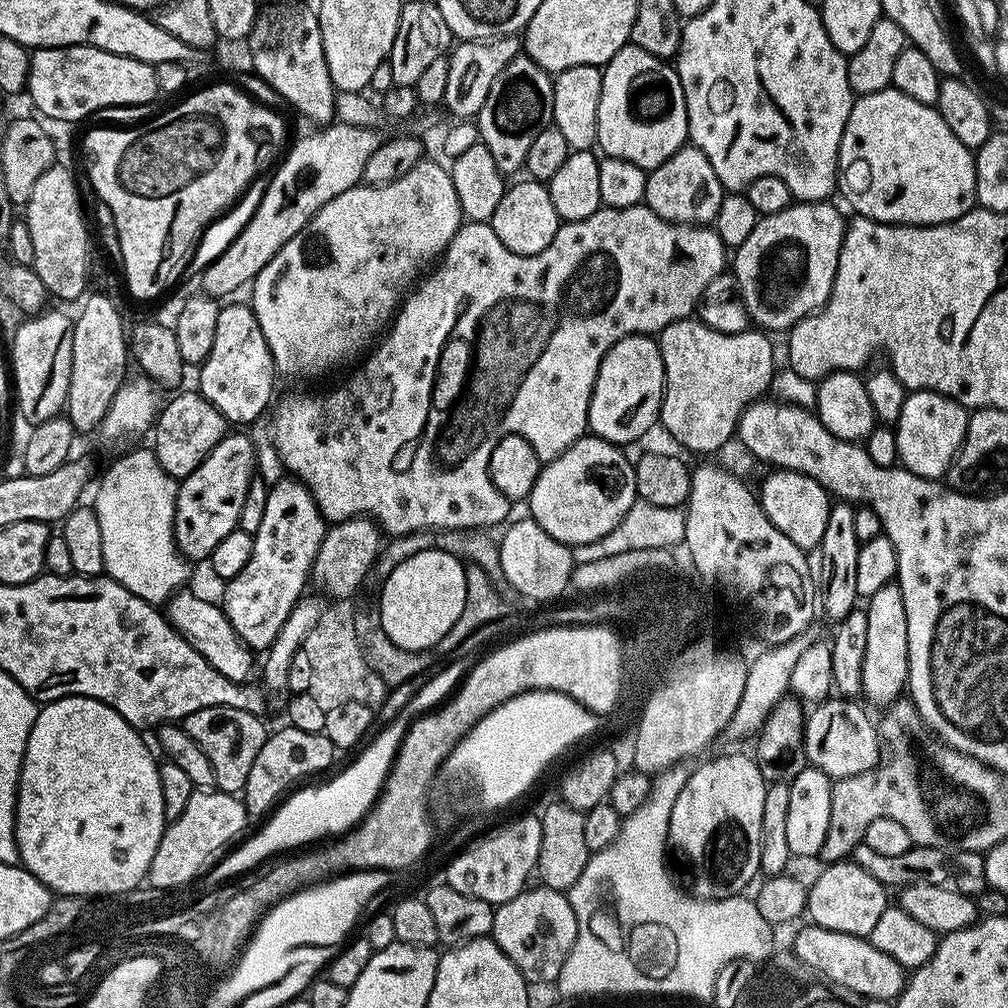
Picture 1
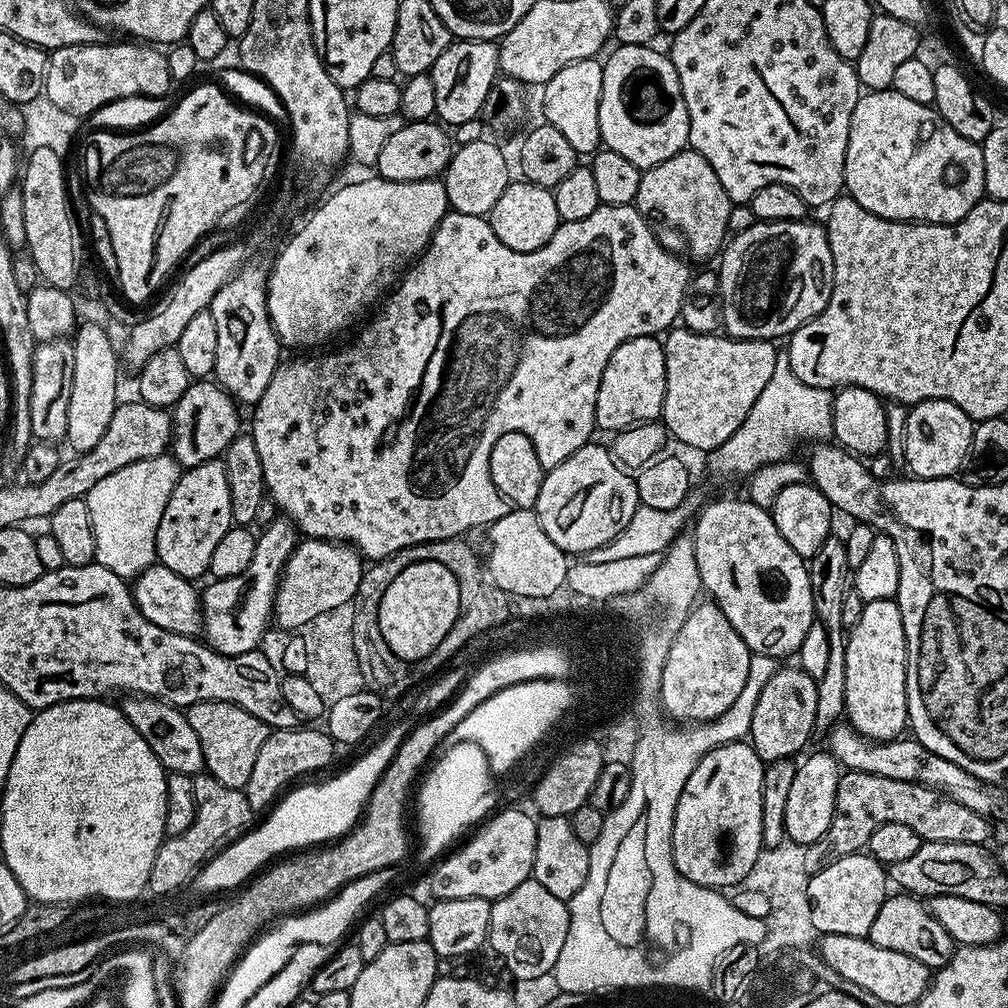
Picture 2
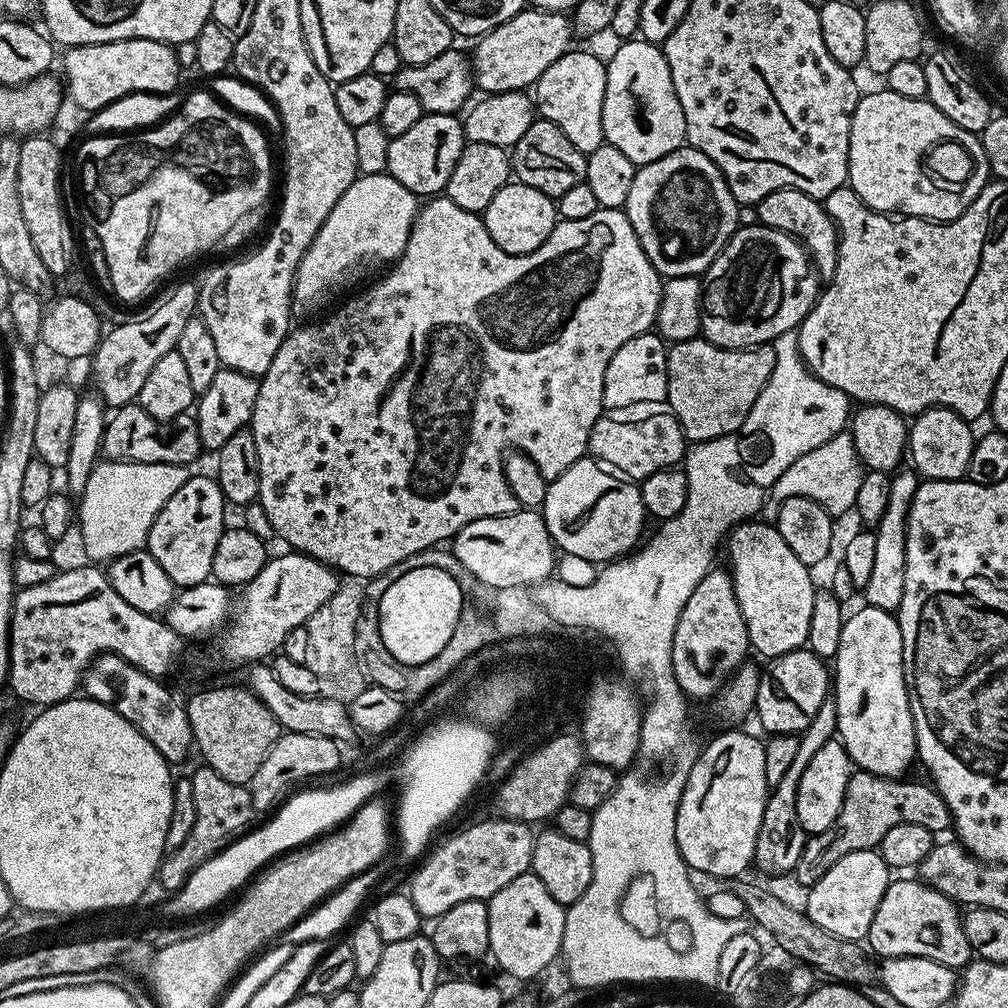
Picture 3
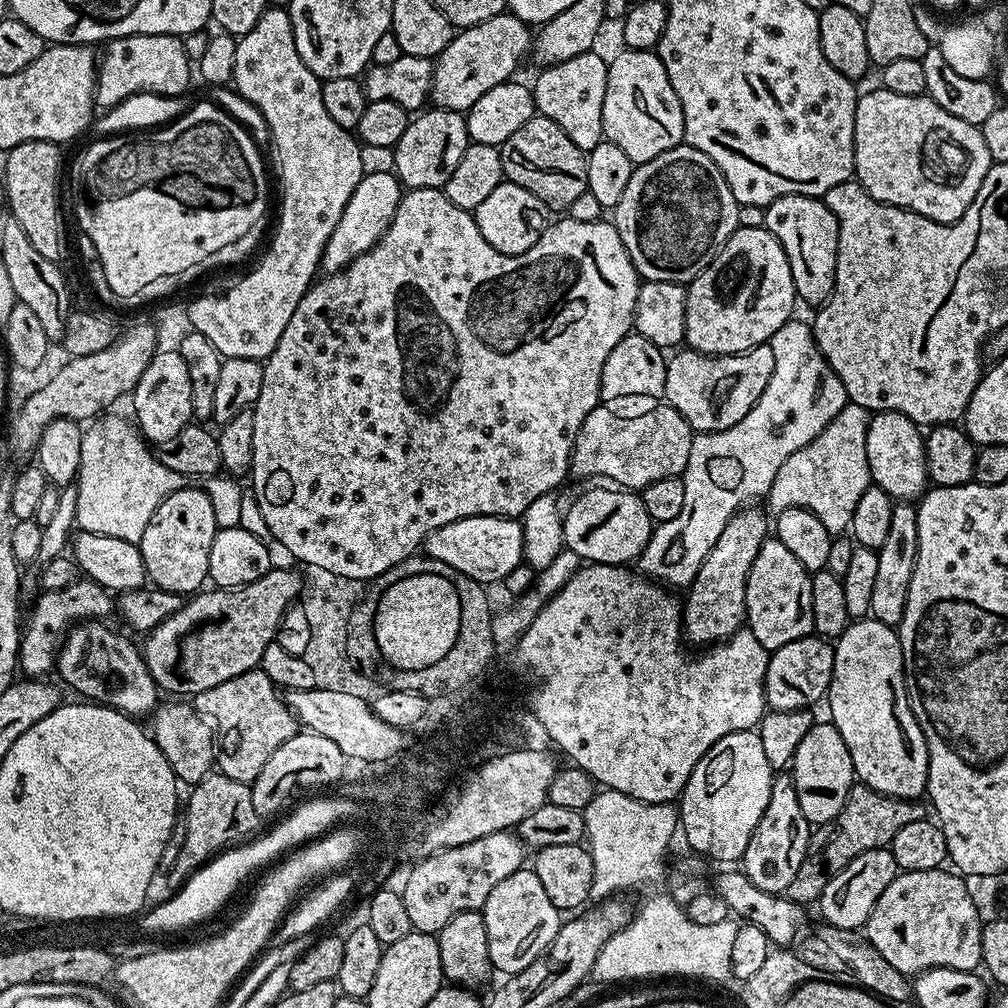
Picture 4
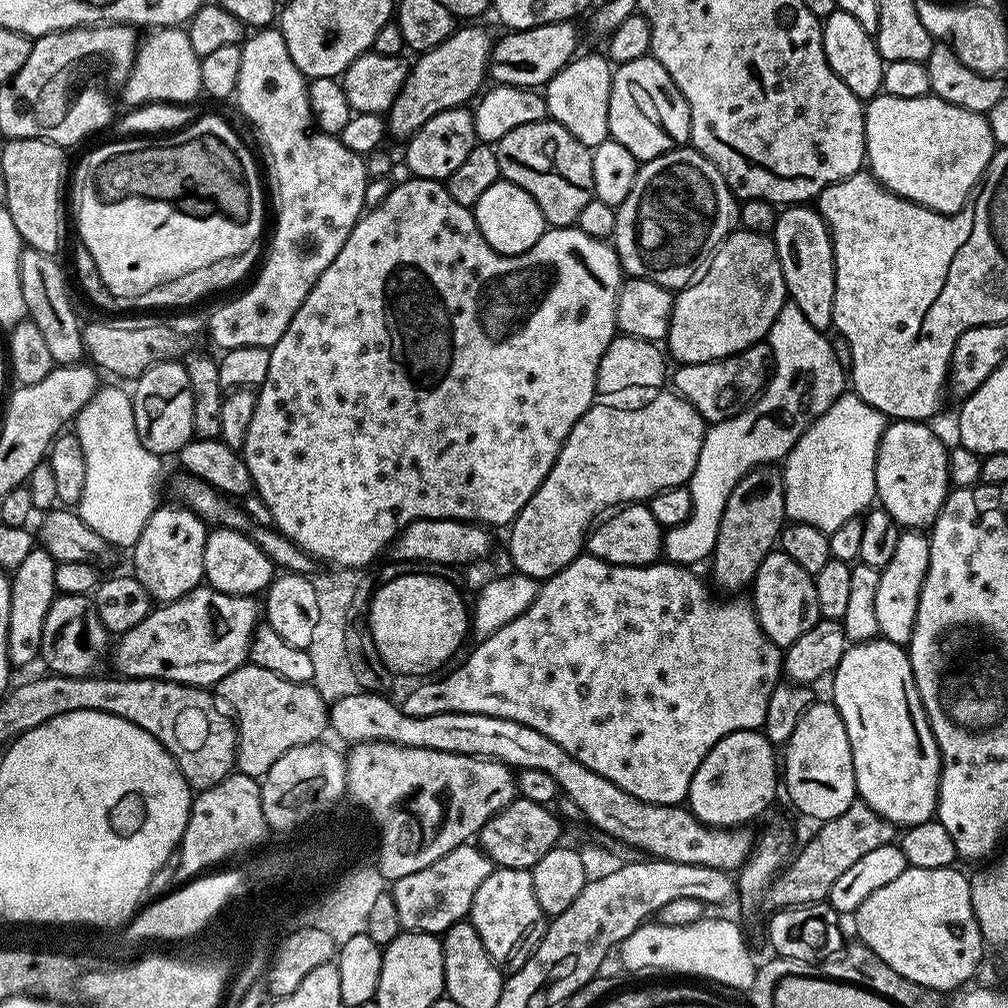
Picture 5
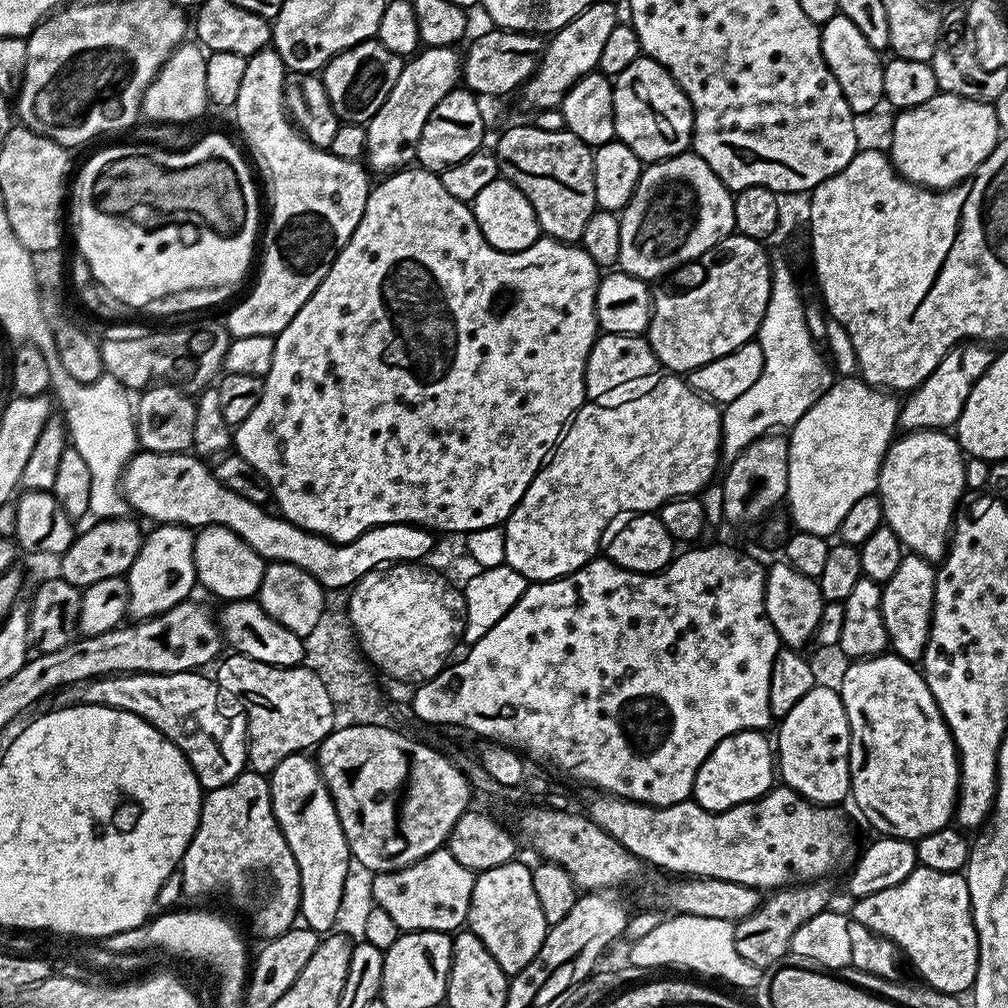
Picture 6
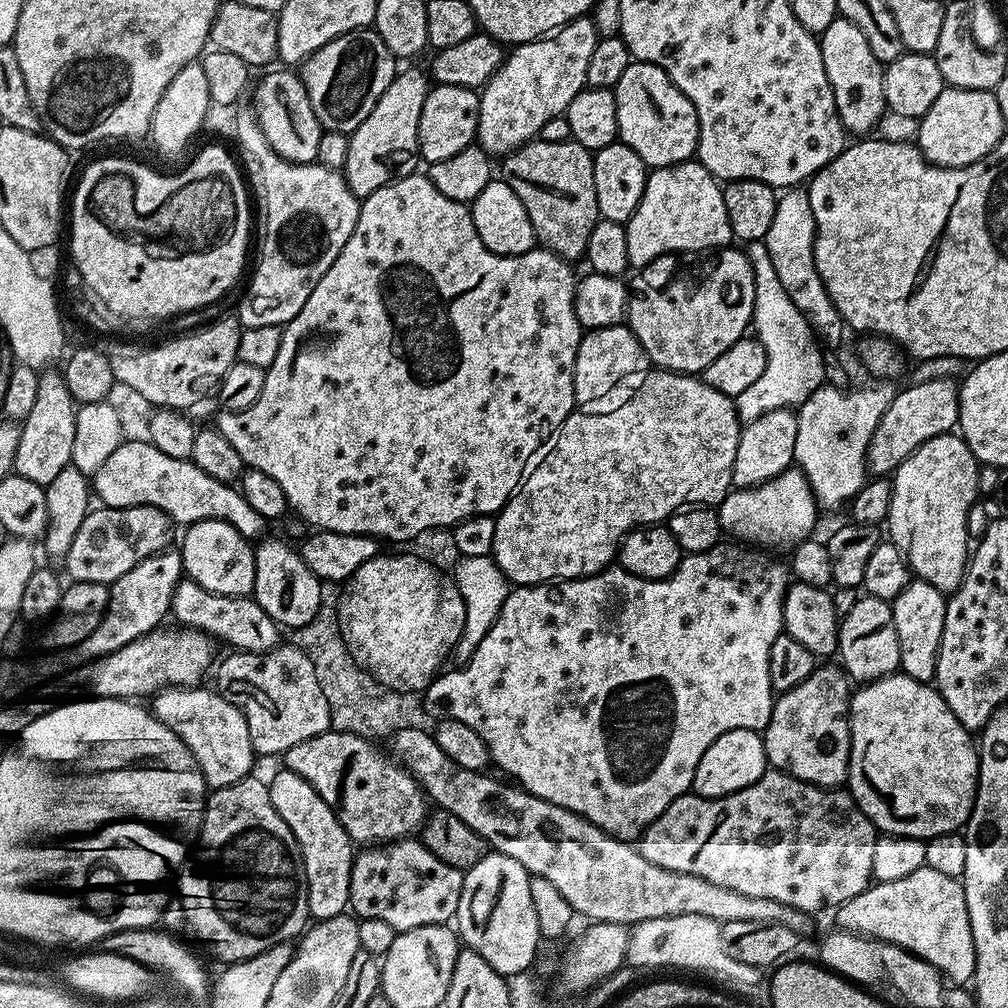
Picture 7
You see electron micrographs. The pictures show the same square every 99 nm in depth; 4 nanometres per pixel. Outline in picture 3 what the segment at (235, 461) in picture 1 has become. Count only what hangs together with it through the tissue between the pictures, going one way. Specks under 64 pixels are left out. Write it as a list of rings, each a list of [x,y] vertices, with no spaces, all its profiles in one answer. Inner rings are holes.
[[[189,475],[188,481],[168,499],[166,506],[154,518],[148,531],[147,552],[154,562],[166,570],[166,578],[177,588],[189,588],[205,583],[214,566],[214,550],[218,550],[220,536],[226,531],[224,524],[226,501],[220,483],[211,475]]]

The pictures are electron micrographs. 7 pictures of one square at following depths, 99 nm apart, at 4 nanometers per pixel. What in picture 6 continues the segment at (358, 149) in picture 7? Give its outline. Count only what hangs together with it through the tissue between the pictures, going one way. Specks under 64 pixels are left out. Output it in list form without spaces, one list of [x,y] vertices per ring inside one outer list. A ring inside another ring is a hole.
[[[455,47],[424,48],[405,63],[402,74],[398,74],[398,82],[394,82],[394,90],[390,90],[378,114],[374,114],[366,125],[368,133],[364,156],[373,173],[399,172],[416,160],[418,138],[422,138],[422,126],[426,126],[430,110],[434,110],[434,106],[438,106],[438,102],[442,102],[442,98],[461,83],[462,56],[456,51]]]

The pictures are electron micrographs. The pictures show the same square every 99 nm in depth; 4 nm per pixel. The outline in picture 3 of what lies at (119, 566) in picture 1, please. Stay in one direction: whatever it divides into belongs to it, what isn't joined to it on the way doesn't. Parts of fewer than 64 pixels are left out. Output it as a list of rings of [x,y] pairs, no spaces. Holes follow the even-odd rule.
[[[101,459],[86,482],[86,490],[78,498],[78,532],[84,535],[84,552],[89,561],[111,562],[122,554],[141,551],[147,545],[148,531],[158,518],[162,506],[189,478],[190,472],[183,464],[136,464],[133,460]]]

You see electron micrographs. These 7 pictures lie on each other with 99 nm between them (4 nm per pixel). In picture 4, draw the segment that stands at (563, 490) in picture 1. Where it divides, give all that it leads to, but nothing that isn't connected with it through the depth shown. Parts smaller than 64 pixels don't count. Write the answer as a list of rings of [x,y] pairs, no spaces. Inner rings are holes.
[[[604,486],[608,488],[588,488],[576,501],[573,502],[569,508],[566,508],[566,511],[563,513],[564,517],[564,548],[567,551],[578,554],[581,558],[581,561],[591,562],[594,564],[619,564],[621,566],[628,566],[632,563],[639,561],[642,550],[646,546],[646,542],[650,537],[652,537],[652,530],[654,527],[654,521],[650,518],[650,514],[646,514],[646,506],[644,505],[643,499],[635,491],[632,490],[617,490],[612,486]]]

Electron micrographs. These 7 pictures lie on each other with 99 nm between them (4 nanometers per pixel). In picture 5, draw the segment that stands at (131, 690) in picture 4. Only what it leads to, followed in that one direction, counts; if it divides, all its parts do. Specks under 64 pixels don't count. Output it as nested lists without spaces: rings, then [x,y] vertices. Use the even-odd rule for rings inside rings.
[[[57,595],[50,610],[46,610],[46,626],[42,626],[40,660],[48,667],[45,669],[58,676],[91,676],[101,671],[100,663],[107,652],[109,655],[110,634],[95,603],[87,595]]]

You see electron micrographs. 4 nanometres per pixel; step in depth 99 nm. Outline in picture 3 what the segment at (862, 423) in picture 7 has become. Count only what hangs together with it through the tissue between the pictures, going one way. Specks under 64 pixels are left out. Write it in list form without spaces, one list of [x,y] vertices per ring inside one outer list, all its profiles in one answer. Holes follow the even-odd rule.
[[[846,430],[840,432],[817,450],[810,450],[798,458],[797,462],[778,478],[765,497],[760,511],[761,519],[765,523],[774,524],[782,502],[792,497],[806,497],[817,501],[833,518],[840,518],[840,515],[855,507],[862,477],[862,465],[857,458],[851,433]]]

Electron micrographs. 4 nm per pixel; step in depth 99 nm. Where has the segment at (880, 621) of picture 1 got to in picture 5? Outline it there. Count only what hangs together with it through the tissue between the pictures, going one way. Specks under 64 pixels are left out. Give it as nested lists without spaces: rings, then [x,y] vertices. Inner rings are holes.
[[[883,638],[852,644],[842,654],[842,662],[838,662],[830,683],[831,703],[836,705],[850,738],[857,797],[870,806],[870,810],[901,829],[933,819],[936,803],[940,800],[940,751],[914,682],[914,670],[908,661],[907,651]]]

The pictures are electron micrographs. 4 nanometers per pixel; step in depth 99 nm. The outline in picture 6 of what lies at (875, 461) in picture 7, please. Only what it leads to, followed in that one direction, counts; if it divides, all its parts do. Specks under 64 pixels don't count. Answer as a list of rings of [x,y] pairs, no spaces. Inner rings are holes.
[[[961,342],[942,358],[942,362],[920,385],[913,388],[908,400],[899,405],[899,427],[904,432],[927,432],[929,430],[948,430],[958,422],[962,406],[970,390],[986,374],[992,364],[994,352],[984,342]]]

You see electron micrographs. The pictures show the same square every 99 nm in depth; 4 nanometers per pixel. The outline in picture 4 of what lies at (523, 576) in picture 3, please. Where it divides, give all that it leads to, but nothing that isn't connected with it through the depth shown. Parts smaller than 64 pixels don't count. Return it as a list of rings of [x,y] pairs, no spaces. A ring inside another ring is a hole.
[[[471,516],[438,526],[422,545],[423,555],[460,570],[481,582],[504,580],[524,560],[524,526],[519,519],[507,516]]]

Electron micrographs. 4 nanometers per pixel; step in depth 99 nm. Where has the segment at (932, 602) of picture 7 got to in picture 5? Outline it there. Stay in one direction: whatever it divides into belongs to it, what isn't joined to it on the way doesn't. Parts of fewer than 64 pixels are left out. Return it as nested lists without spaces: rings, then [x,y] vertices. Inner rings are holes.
[[[920,530],[901,531],[890,562],[880,569],[878,595],[874,597],[874,615],[878,618],[878,633],[883,639],[901,646],[910,642],[914,634],[914,618],[918,618],[918,598],[929,566],[928,536]]]

